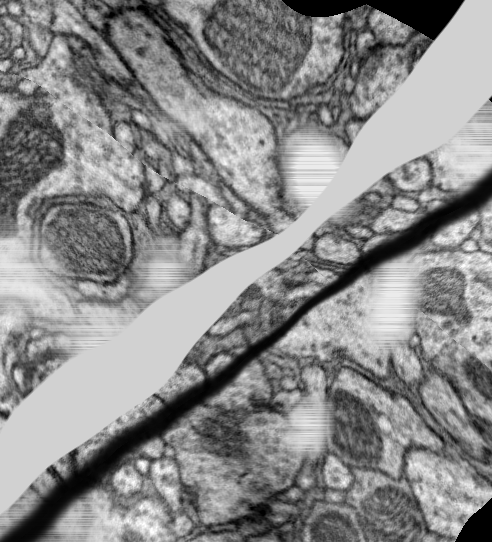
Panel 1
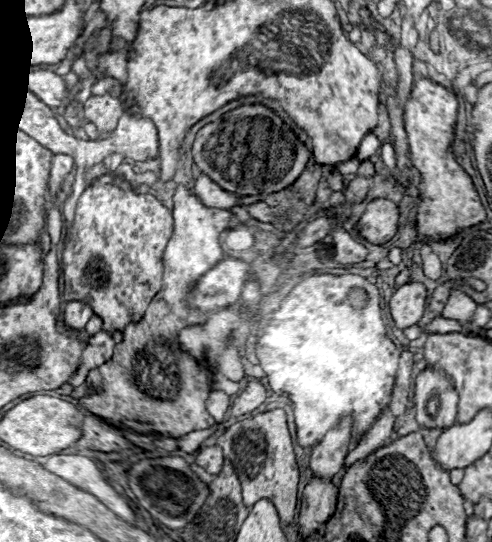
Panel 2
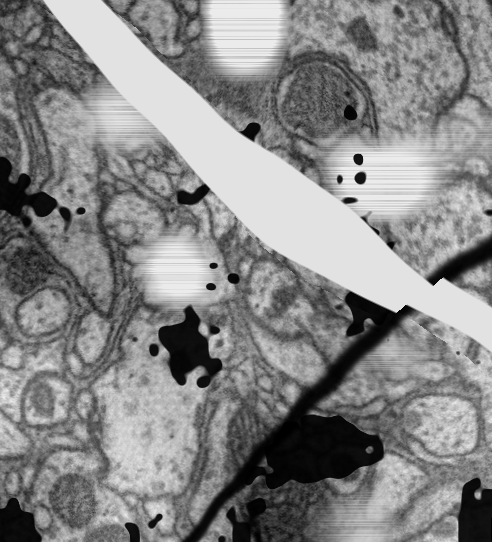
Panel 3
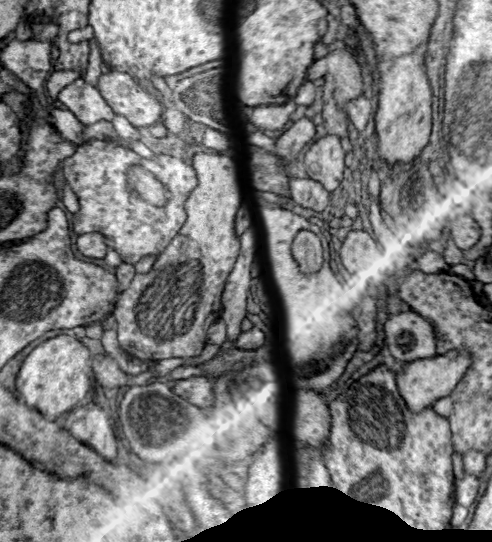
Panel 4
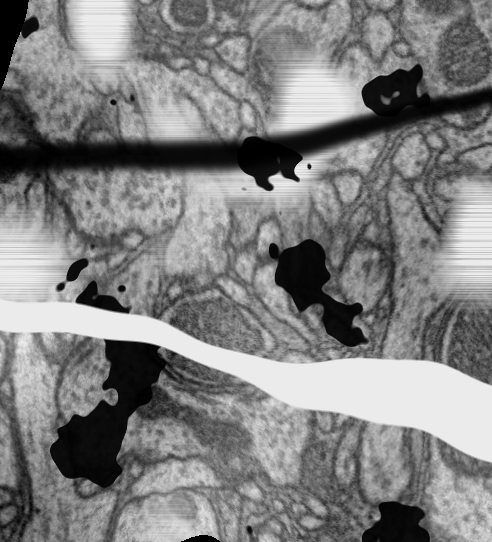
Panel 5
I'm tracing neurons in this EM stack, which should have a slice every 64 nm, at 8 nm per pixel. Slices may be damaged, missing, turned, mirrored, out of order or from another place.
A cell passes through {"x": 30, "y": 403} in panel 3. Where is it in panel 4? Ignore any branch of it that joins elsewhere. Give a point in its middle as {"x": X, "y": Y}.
{"x": 409, "y": 334}

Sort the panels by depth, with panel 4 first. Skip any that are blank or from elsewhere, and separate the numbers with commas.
4, 2, 1, 5, 3

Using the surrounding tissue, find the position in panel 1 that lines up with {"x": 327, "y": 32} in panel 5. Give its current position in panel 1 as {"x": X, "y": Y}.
{"x": 390, "y": 415}

